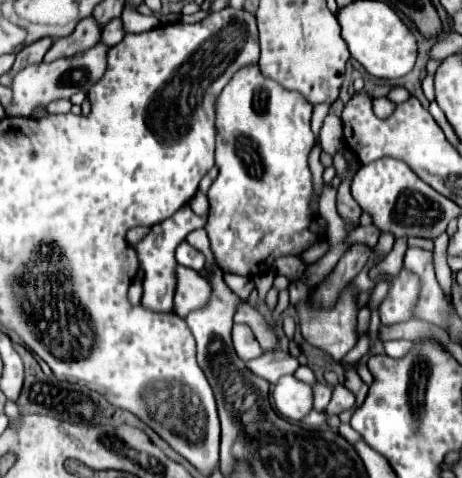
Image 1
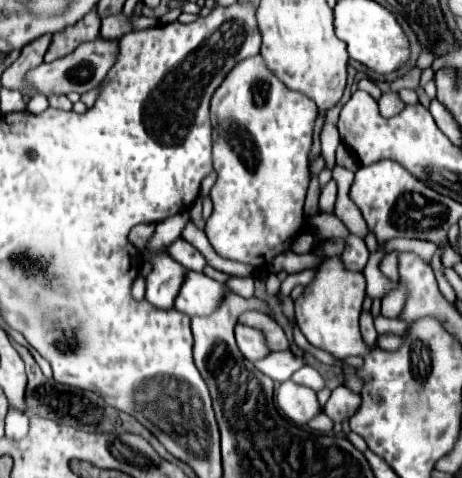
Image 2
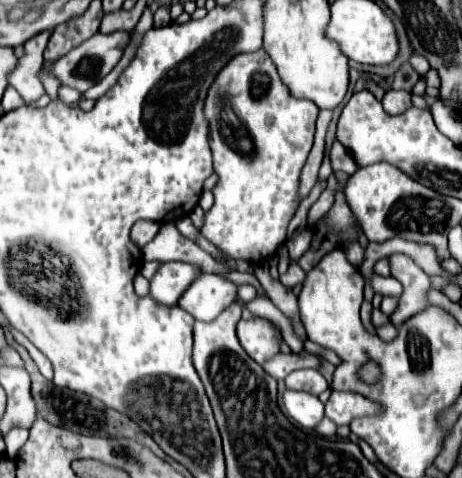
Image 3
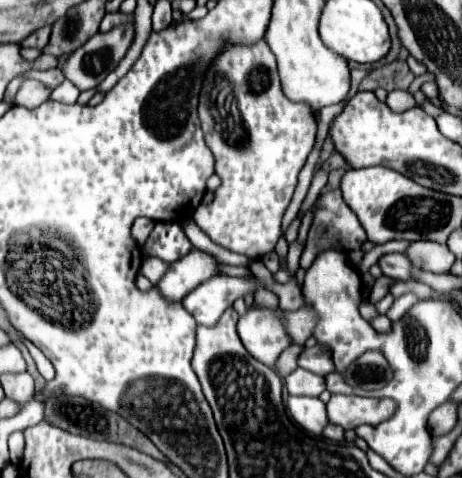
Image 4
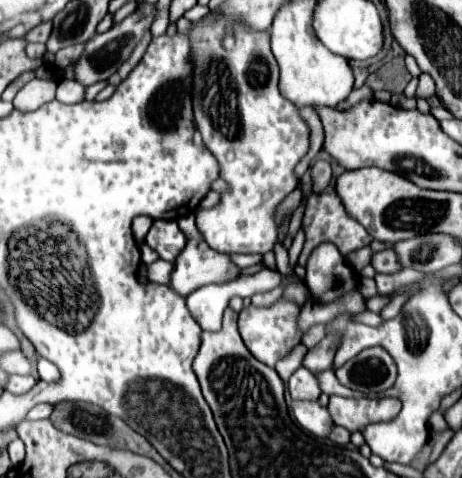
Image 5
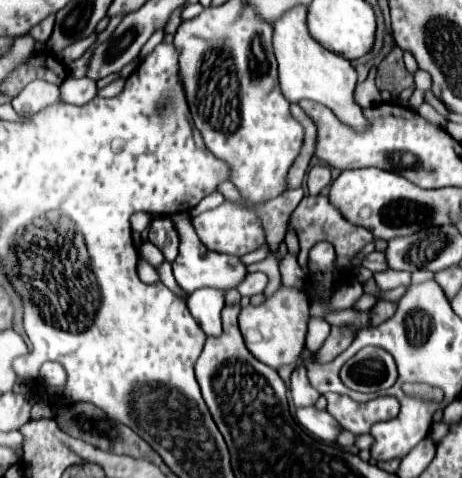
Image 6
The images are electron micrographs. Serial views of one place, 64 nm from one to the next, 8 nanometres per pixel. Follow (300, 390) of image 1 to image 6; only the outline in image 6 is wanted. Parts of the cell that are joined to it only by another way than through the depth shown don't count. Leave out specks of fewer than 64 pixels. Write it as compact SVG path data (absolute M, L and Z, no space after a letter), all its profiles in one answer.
M306 406L306 408L298 408L296 416L298 416L298 422L306 430L310 430L316 438L320 438L324 442L334 442L336 432L340 432L340 426L328 414L328 410L318 410L316 406Z

